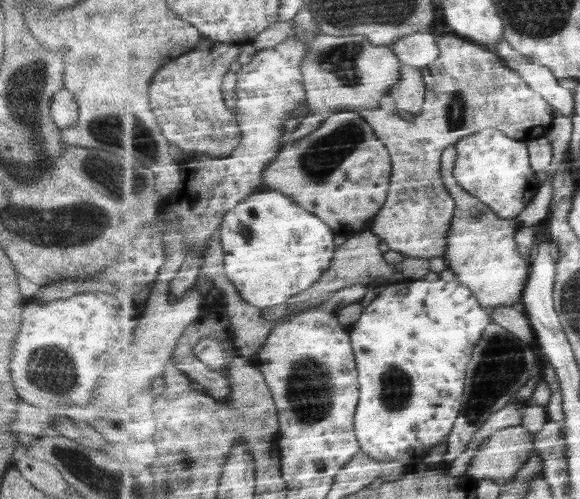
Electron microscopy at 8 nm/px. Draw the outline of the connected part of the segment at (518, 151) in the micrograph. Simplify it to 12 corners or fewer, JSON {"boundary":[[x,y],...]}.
{"boundary":[[488,128],[457,144],[460,185],[504,219],[540,189],[529,143]]}

